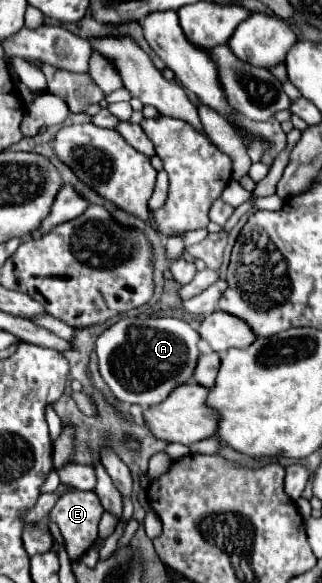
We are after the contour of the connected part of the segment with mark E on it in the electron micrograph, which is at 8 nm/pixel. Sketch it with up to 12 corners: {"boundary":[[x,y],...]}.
{"boundary":[[74,489],[49,513],[71,561],[99,535],[103,507],[94,491]]}

